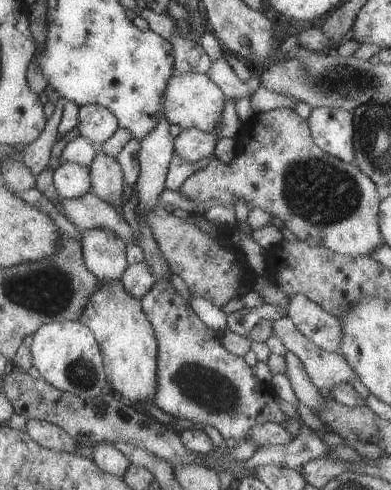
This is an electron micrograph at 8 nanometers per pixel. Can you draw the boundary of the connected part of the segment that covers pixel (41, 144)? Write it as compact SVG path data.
M63 97L58 98L52 114L47 120L47 125L45 125L45 129L43 129L43 133L41 133L33 143L27 143L20 152L23 163L29 166L29 169L33 171L35 177L49 165L51 146L56 141L56 129L60 122L62 107L66 101L67 100Z

